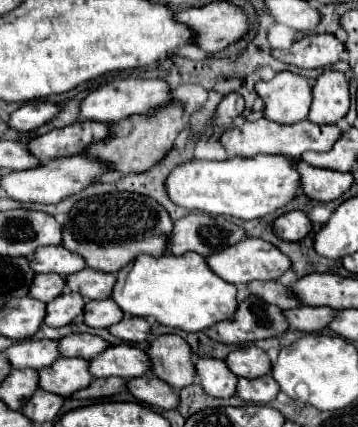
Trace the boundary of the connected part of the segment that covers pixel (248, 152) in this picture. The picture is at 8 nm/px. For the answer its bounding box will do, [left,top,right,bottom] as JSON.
[222,119,340,159]

